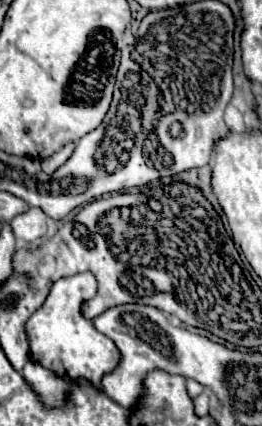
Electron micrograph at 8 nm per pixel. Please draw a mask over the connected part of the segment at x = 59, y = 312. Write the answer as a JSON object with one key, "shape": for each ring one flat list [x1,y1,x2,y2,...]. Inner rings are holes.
{"shape":[[77,273,75,277,59,279,57,283,53,283,51,293,49,293,47,301,43,303,43,307,37,309,31,315,31,319,27,321,25,329,27,329,27,337,29,337,29,343,31,343,31,355,33,355,33,359,39,361,45,369,57,373,65,381,87,379,95,387,101,387,103,375,115,371,115,367,119,365,121,355,119,355,119,349,115,347,115,343,109,337,105,337,103,333,95,331,95,327,91,325,91,321,81,315,81,303,87,301,87,299,91,299,91,297,95,297,95,291,97,291,97,281,95,281,95,277,91,273]]}

